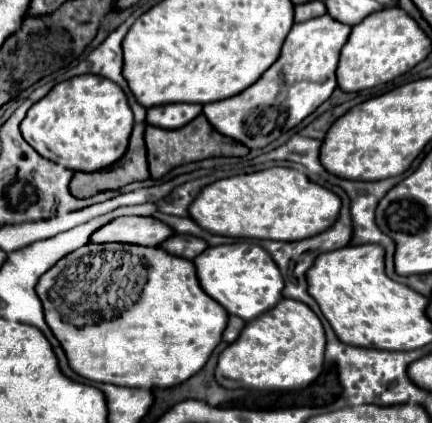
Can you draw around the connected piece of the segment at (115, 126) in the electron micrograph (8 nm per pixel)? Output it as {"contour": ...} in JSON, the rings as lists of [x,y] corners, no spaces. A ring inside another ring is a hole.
{"contour":[[[78,75],[58,83],[46,97],[34,103],[22,125],[22,137],[44,157],[72,171],[100,171],[118,161],[134,125],[128,99],[116,83],[100,75]]]}

